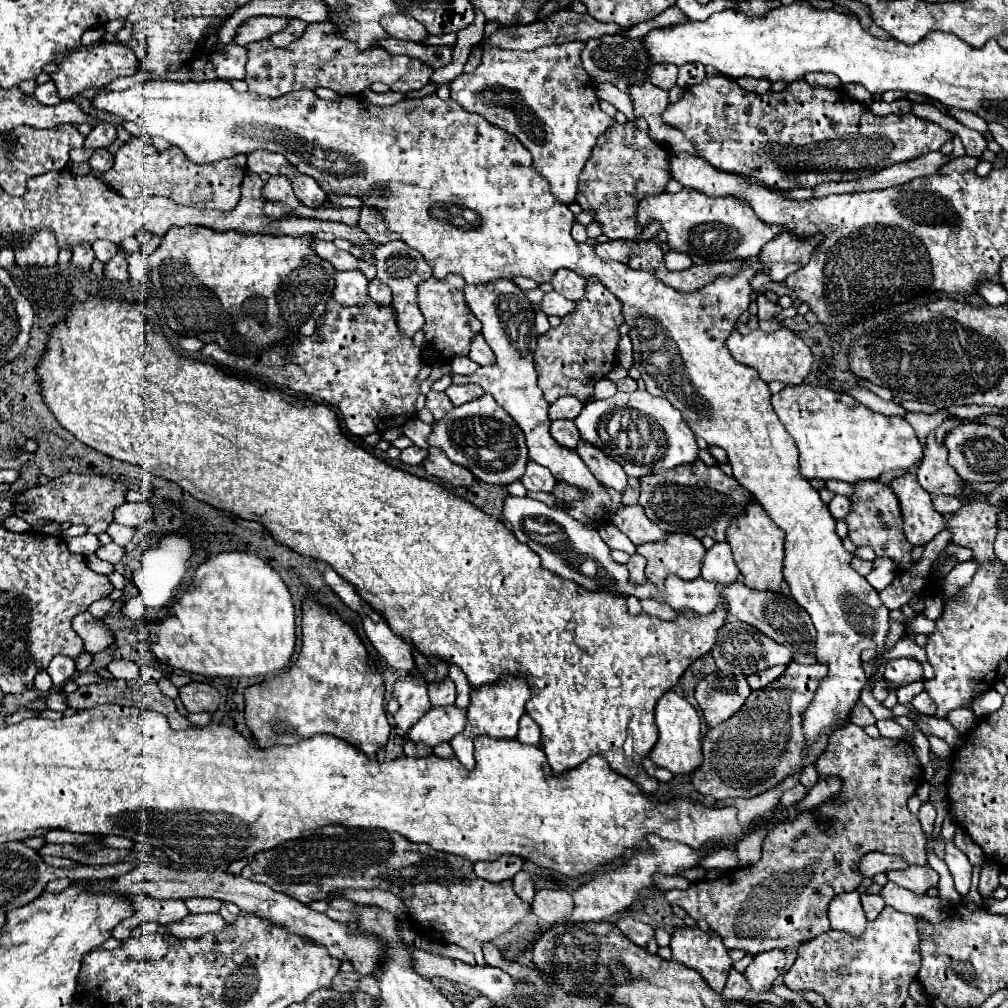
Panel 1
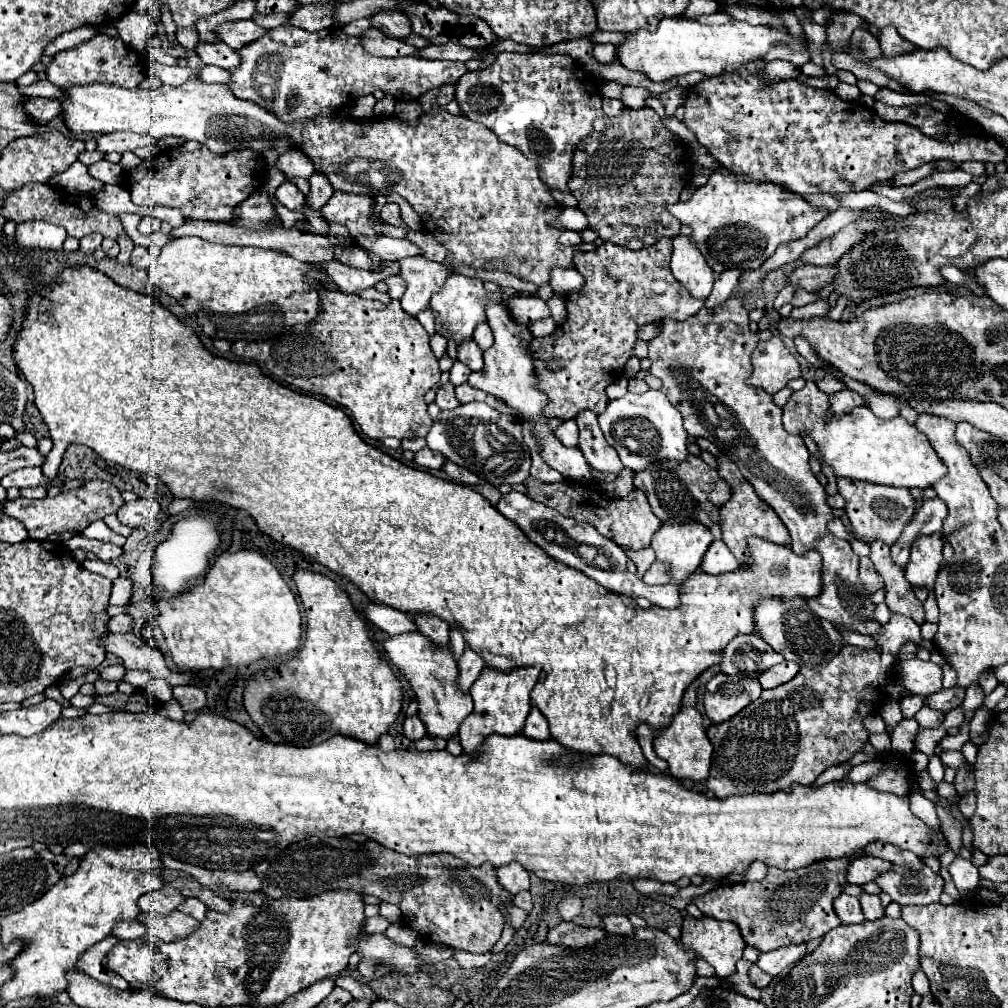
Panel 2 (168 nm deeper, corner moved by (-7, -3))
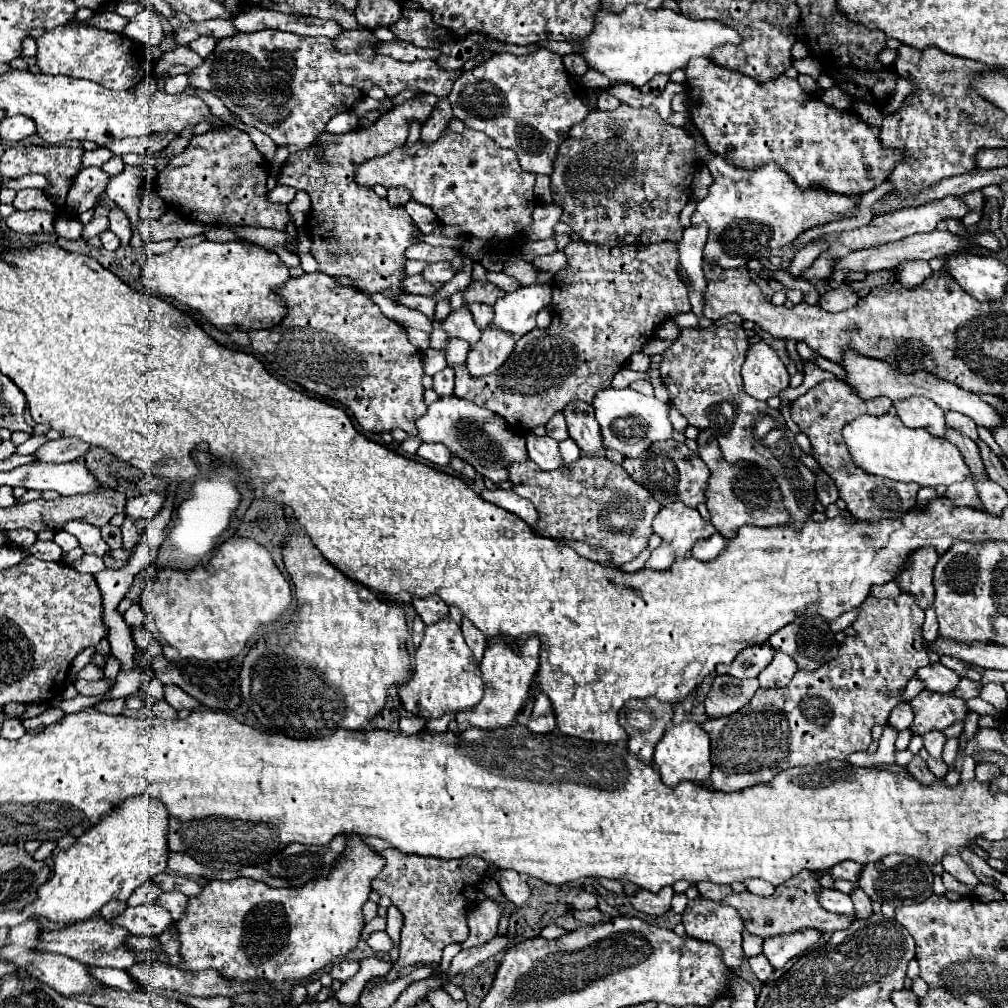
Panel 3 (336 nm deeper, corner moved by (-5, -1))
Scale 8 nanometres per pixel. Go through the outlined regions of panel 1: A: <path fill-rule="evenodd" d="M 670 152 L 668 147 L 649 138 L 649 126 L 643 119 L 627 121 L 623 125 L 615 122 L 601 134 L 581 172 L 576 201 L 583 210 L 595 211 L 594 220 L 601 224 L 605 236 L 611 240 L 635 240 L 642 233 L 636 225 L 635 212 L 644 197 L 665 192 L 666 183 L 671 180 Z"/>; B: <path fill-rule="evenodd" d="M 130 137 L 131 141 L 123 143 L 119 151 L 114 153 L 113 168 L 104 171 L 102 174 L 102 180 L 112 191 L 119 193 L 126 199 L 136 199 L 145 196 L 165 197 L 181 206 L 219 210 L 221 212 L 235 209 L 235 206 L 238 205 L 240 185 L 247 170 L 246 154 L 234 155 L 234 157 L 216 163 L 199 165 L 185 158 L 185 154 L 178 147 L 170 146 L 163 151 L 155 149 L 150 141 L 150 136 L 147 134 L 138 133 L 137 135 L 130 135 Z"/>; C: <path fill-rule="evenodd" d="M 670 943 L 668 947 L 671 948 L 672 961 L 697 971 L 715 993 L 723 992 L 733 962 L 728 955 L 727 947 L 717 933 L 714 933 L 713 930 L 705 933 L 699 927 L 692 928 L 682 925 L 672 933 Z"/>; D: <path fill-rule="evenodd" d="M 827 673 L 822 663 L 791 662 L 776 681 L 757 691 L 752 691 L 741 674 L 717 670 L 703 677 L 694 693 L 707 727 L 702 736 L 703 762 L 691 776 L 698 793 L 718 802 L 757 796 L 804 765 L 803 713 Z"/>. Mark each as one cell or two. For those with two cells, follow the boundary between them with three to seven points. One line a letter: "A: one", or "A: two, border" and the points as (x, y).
A: one
B: one
C: one
D: two, border (752, 691), (733, 714), (719, 724), (707, 728)

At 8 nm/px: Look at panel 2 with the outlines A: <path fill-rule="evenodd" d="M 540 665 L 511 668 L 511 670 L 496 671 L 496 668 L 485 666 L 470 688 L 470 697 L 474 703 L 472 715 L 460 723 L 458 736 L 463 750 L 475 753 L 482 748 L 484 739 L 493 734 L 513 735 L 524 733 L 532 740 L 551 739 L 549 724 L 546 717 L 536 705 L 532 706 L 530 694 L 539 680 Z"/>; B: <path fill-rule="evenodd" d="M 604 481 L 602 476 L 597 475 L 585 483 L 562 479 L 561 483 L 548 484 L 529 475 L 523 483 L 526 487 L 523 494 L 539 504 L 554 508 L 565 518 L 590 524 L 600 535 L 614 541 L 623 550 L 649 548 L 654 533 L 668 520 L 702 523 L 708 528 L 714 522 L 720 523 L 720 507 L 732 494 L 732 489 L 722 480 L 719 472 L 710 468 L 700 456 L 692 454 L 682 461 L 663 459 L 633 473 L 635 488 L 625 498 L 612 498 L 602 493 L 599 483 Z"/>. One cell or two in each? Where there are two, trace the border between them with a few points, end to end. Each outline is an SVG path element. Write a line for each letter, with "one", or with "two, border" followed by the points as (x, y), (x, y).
A: two, border (532, 706), (525, 717), (521, 729), (522, 732)
B: two, border (635, 488), (638, 487), (643, 492), (653, 513), (662, 522)

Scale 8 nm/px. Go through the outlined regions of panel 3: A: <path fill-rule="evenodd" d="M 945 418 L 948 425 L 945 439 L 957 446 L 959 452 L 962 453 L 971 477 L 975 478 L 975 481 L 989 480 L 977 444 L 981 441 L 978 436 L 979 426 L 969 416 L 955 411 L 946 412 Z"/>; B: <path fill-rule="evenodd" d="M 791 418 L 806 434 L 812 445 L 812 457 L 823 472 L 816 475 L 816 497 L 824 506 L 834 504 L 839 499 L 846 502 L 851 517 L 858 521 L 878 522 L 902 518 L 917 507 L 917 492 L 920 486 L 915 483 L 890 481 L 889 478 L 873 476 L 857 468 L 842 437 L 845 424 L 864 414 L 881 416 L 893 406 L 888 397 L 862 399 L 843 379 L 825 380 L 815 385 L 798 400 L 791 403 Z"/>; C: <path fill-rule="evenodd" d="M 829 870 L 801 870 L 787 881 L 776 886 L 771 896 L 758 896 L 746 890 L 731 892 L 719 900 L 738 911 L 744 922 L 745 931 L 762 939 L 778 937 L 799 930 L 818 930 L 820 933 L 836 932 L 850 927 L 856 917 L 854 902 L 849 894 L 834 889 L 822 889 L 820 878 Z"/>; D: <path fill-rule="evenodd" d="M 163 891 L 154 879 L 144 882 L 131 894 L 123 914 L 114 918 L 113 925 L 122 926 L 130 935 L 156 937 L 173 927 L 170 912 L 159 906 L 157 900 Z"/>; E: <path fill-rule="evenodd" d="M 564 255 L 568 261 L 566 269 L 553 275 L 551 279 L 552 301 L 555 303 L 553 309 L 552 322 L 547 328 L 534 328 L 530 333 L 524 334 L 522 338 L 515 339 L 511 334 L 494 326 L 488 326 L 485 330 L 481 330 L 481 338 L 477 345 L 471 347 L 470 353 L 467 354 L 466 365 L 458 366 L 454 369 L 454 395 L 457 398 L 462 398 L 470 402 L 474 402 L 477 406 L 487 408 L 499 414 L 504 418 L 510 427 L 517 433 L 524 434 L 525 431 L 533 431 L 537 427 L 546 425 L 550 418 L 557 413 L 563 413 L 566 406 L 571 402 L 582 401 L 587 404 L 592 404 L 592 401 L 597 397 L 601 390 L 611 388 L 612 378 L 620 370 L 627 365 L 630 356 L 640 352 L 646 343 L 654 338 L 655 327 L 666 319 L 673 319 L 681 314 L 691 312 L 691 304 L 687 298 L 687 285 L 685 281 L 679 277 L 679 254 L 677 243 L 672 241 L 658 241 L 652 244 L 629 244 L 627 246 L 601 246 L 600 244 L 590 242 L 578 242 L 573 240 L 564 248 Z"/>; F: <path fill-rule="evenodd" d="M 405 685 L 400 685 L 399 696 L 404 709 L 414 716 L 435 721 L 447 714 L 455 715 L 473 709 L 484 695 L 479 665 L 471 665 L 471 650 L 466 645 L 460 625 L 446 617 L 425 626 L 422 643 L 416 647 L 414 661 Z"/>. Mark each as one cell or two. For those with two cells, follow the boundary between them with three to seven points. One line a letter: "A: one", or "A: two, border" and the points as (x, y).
A: two, border (948, 427), (963, 433), (976, 443)
B: two, border (823, 472), (837, 487), (839, 498)
C: two, border (823, 889), (818, 894), (818, 902), (825, 909), (854, 917)
D: two, border (156, 903), (141, 904), (127, 906)
E: two, border (517, 339), (510, 356), (504, 362), (501, 369), (474, 378), (469, 374), (465, 365)
F: one

